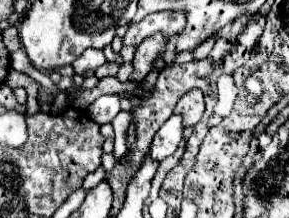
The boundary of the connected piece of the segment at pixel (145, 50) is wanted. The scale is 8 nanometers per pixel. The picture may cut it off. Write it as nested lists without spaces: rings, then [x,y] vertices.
[[[162,33],[144,39],[136,49],[136,57],[132,61],[134,63],[134,73],[132,73],[130,79],[142,81],[152,71],[154,61],[164,55],[164,51],[166,51],[166,37]]]

